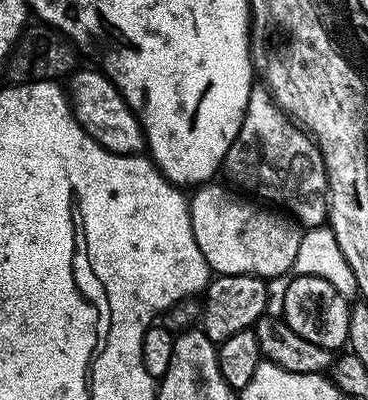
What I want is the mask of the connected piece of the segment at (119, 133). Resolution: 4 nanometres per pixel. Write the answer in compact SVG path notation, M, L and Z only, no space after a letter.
M78 69L72 72L67 79L67 94L79 125L103 149L116 155L139 155L146 150L145 134L135 113L127 105L116 85L106 77L104 70Z

